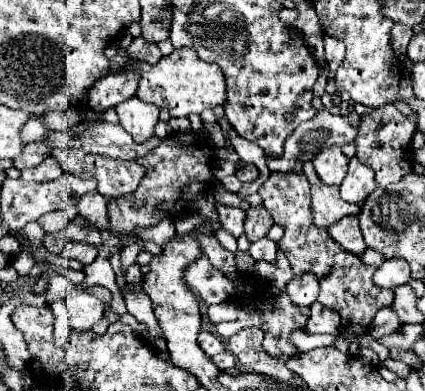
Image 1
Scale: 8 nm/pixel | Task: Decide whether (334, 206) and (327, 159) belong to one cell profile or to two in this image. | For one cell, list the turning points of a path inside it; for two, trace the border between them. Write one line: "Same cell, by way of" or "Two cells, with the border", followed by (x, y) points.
Two cells, with the border (312, 161), (316, 174), (318, 174), (320, 180), (324, 182), (324, 184), (339, 186)

